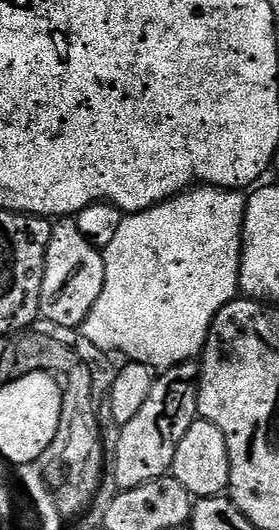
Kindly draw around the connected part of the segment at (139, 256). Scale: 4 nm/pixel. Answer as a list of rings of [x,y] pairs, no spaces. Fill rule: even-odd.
[[[194,186],[185,192],[179,192],[177,196],[172,197],[170,200],[166,200],[162,204],[156,205],[154,208],[149,208],[146,212],[135,212],[127,215],[120,222],[120,230],[116,234],[116,238],[112,238],[112,242],[102,252],[104,258],[104,290],[100,290],[100,298],[96,298],[96,306],[92,306],[92,310],[88,314],[88,318],[83,322],[80,329],[80,335],[87,340],[94,348],[99,348],[97,351],[102,354],[114,354],[112,352],[119,352],[120,355],[126,356],[127,361],[135,364],[143,364],[148,366],[152,370],[165,370],[168,368],[174,368],[177,364],[191,363],[195,358],[201,357],[202,347],[206,344],[206,339],[210,333],[210,327],[212,322],[216,318],[216,314],[220,314],[220,310],[224,310],[224,306],[228,306],[233,300],[239,299],[240,289],[238,287],[238,279],[240,278],[240,266],[242,265],[242,235],[244,234],[244,224],[246,218],[246,202],[247,197],[243,195],[241,191],[231,190],[228,188],[212,188],[209,186]]]

